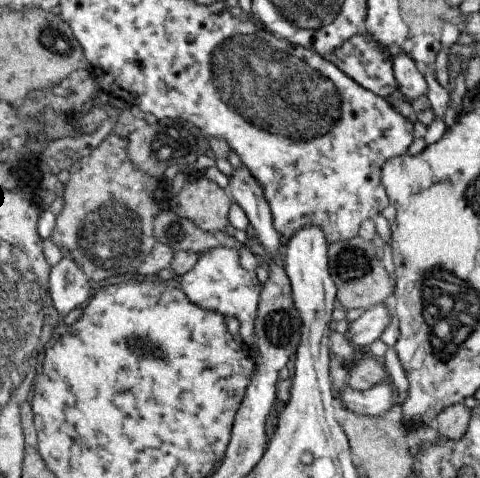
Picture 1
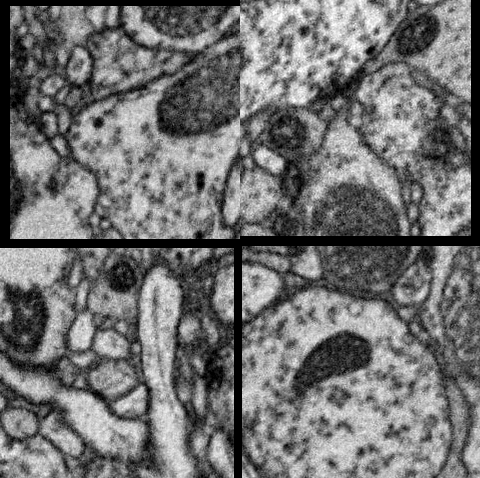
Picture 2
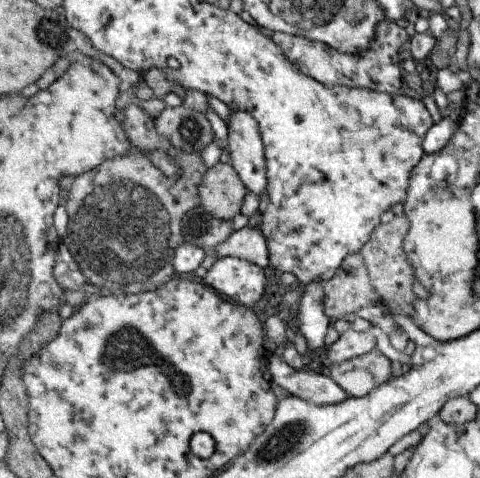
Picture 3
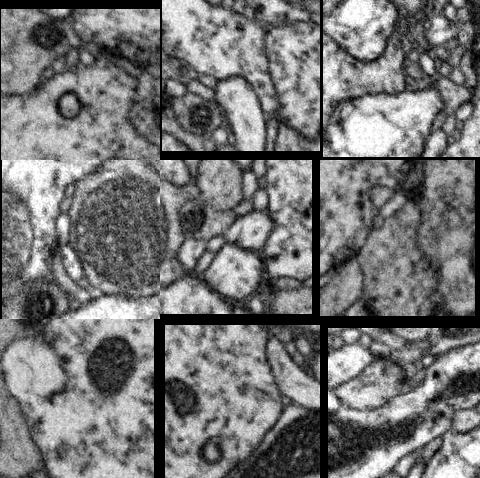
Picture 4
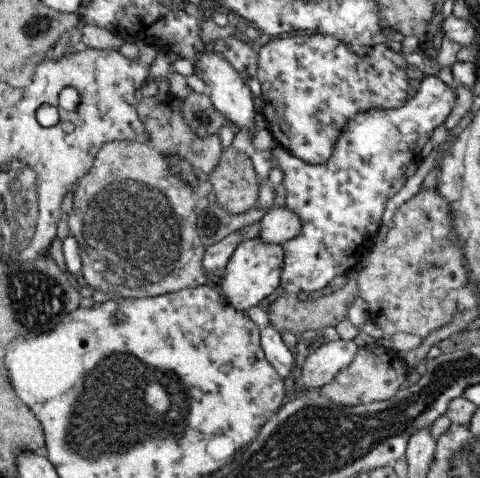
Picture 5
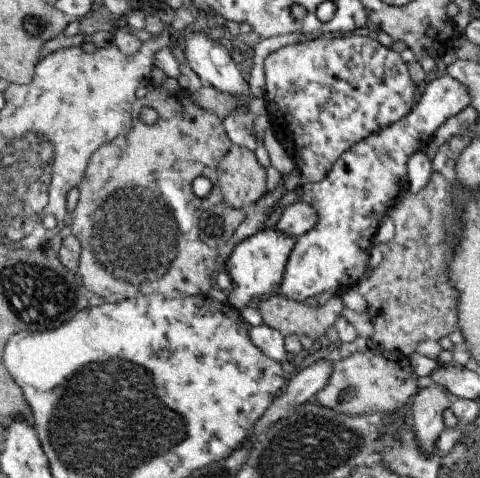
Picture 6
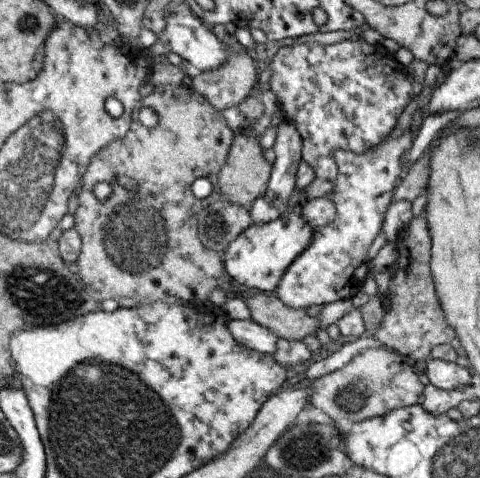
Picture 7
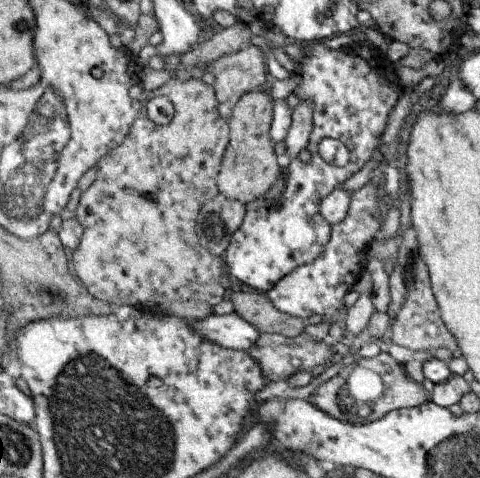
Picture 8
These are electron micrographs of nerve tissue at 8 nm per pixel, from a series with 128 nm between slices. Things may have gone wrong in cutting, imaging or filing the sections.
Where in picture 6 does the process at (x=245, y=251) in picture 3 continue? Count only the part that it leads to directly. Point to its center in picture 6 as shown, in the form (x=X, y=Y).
(x=298, y=218)

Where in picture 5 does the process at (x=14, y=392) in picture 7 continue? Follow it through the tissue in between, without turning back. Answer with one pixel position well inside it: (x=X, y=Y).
(x=34, y=469)

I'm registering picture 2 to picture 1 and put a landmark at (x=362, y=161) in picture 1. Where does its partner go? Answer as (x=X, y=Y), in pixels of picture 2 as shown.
(x=127, y=167)

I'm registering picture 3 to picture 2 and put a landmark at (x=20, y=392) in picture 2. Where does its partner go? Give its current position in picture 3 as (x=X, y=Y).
(x=452, y=384)

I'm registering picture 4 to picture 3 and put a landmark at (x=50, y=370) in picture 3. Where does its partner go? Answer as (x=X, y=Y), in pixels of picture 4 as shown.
(x=43, y=370)

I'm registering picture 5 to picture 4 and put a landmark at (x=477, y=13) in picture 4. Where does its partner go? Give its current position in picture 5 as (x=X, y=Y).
(x=474, y=16)

